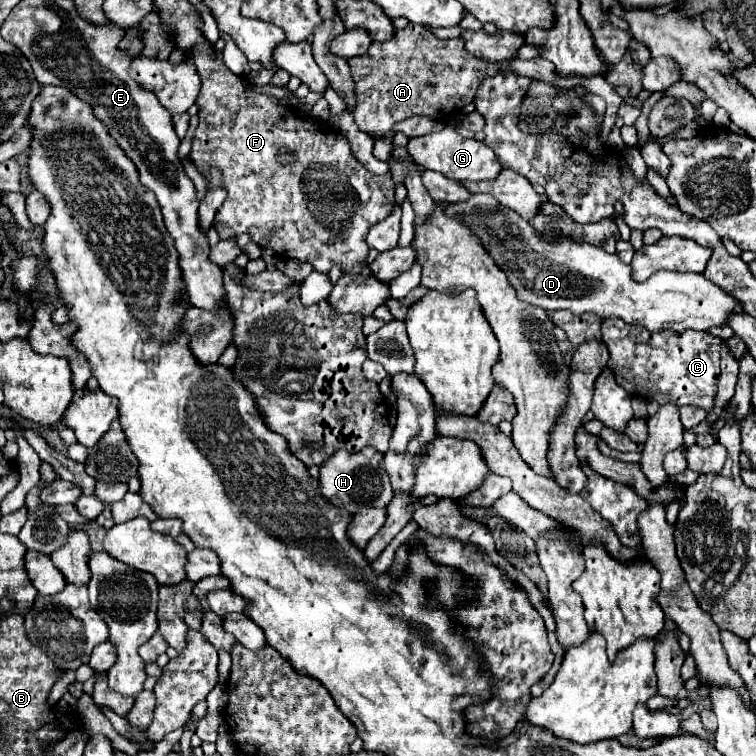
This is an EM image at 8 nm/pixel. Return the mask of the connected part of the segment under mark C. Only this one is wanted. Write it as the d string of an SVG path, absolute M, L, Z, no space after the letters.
M604 318L602 342L610 352L608 368L614 370L616 382L628 394L656 400L660 406L674 404L682 408L692 404L708 414L714 412L720 374L720 338L696 330L686 330L684 334L672 330L650 332L644 326L620 322L620 318Z

